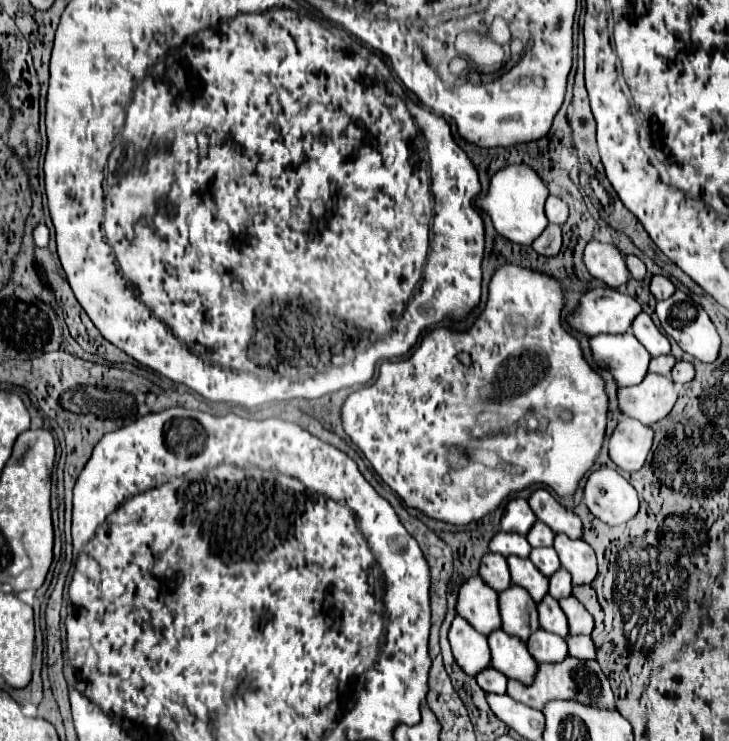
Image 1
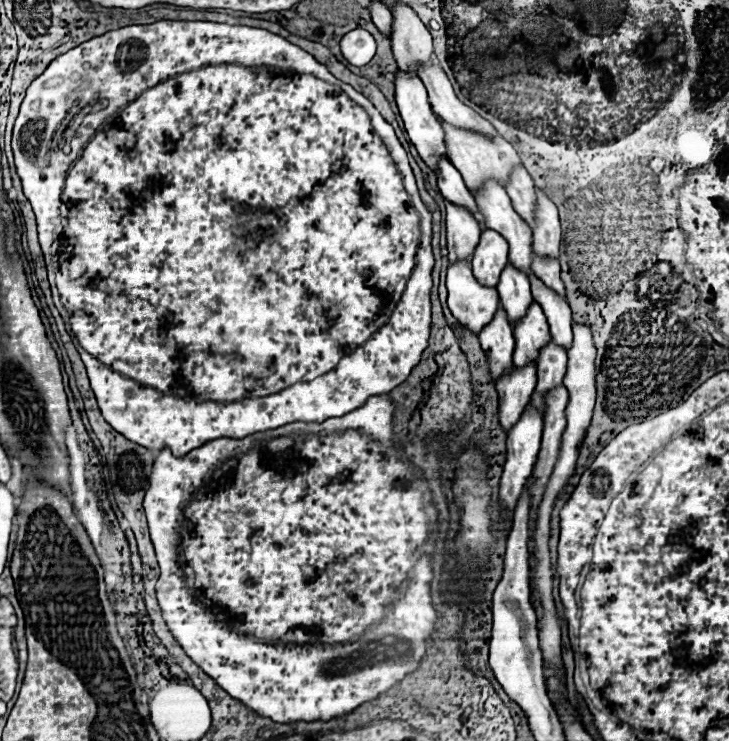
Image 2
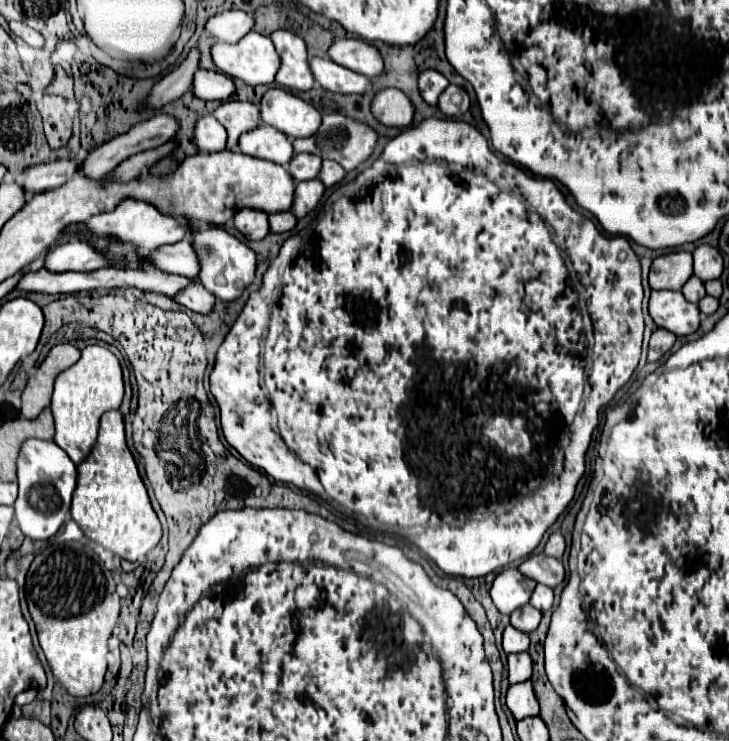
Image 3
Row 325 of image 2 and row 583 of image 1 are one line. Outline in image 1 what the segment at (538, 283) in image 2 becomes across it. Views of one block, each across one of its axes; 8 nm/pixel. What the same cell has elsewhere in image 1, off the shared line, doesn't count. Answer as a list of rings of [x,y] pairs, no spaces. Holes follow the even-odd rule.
[[[558,568],[552,576],[550,576],[550,588],[548,588],[552,598],[564,598],[572,594],[572,580],[570,574],[564,568]]]

